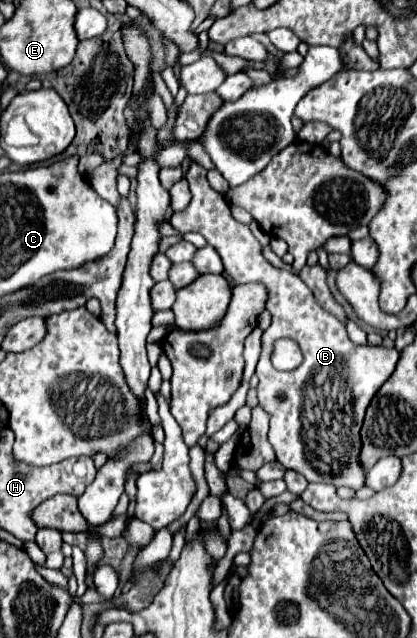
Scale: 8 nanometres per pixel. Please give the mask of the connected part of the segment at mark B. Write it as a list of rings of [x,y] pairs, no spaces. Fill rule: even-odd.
[[[191,161],[185,179],[193,193],[193,201],[183,213],[173,213],[169,223],[181,235],[191,231],[201,233],[209,245],[219,251],[225,273],[235,285],[263,283],[269,289],[267,309],[273,315],[273,323],[263,331],[263,351],[255,373],[259,375],[259,405],[271,415],[269,441],[277,453],[277,461],[307,477],[309,483],[331,483],[335,487],[347,485],[353,489],[363,487],[365,473],[359,463],[359,431],[363,415],[377,389],[395,371],[399,351],[383,345],[355,345],[347,337],[345,323],[325,311],[297,275],[265,261],[261,243],[253,237],[251,229],[233,219],[227,199],[207,183],[207,169],[197,161]],[[277,337],[291,337],[301,345],[305,357],[301,367],[293,371],[277,371],[271,365],[271,351]],[[279,393],[285,393],[285,399],[279,399]]]

